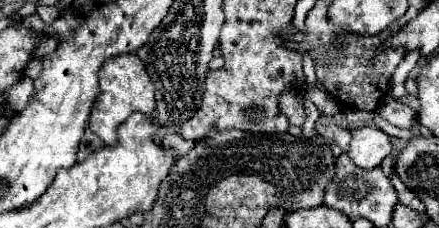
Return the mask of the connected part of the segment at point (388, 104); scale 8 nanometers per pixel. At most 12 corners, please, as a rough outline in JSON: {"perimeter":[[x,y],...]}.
{"perimeter":[[386,97],[378,107],[382,119],[396,127],[416,125],[410,107]]}

